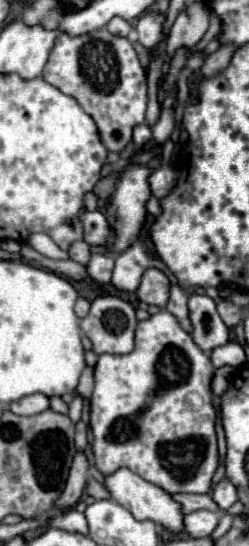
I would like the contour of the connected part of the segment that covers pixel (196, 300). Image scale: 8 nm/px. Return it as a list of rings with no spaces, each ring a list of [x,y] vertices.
[[[191,294],[189,312],[193,322],[193,342],[203,352],[211,352],[213,348],[229,342],[229,328],[219,318],[213,298],[207,294]]]

